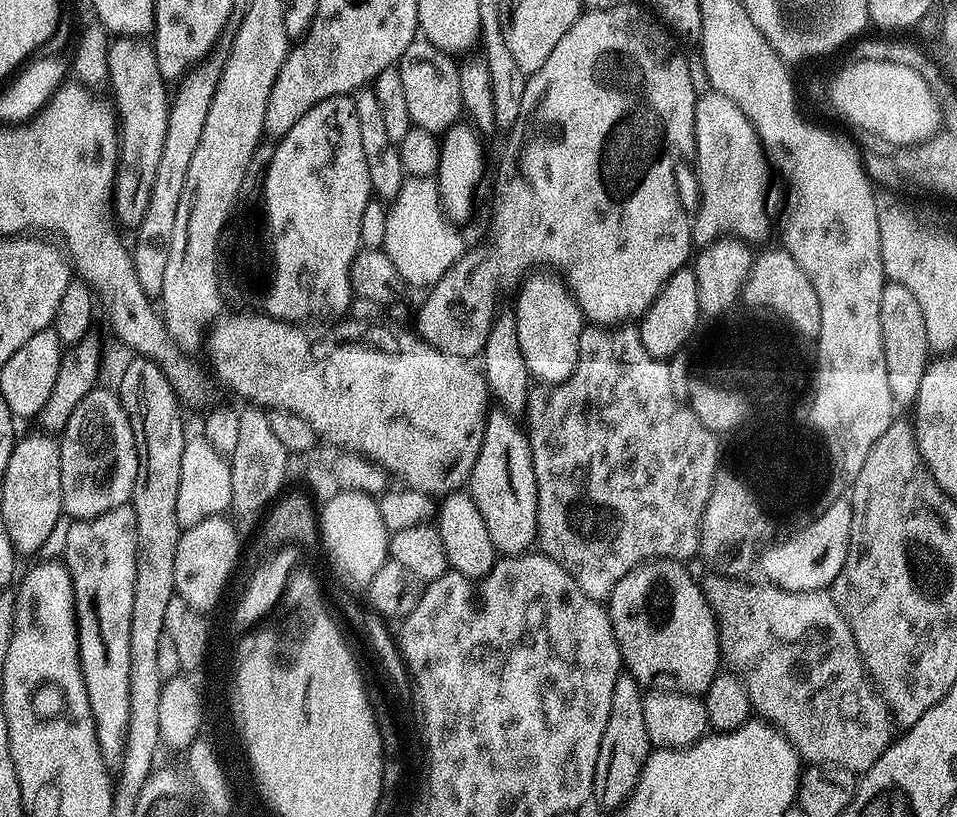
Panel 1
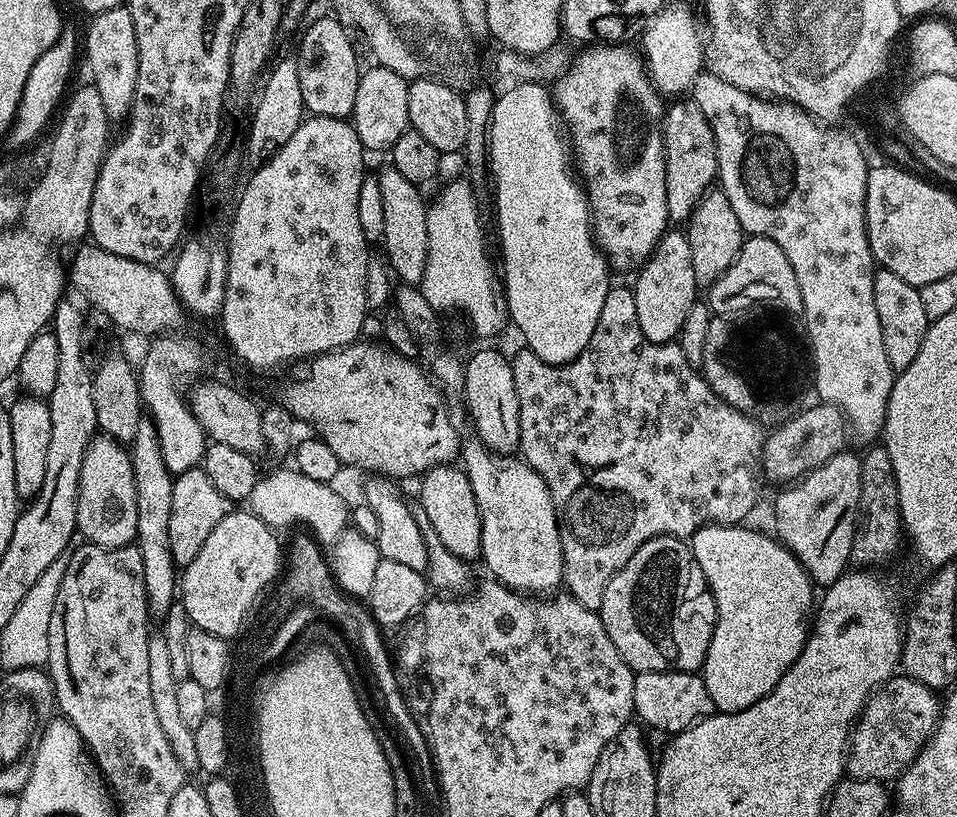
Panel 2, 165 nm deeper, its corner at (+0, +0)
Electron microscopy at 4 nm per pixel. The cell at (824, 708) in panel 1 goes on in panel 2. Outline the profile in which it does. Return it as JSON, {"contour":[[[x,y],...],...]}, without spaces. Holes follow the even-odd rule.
{"contour":[[[897,674],[881,684],[864,703],[850,733],[847,775],[853,780],[895,781],[924,749],[924,743],[940,722],[941,707],[941,697],[933,689],[906,675]]]}

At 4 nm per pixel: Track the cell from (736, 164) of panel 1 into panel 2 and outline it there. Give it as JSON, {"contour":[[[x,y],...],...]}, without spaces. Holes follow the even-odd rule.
{"contour":[[[680,98],[677,104],[667,105],[662,121],[664,137],[664,173],[666,174],[666,206],[669,221],[687,221],[696,203],[709,191],[708,184],[717,179],[716,143],[710,126],[690,98]]]}

